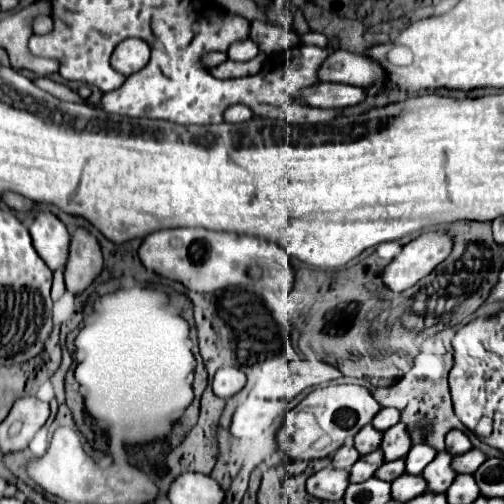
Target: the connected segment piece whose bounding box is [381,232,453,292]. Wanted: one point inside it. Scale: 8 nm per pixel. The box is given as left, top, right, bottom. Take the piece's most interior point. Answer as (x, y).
(418, 259)

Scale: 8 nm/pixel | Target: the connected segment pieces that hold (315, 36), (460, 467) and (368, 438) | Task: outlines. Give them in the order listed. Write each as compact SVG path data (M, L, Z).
M307 32L307 34L303 34L303 42L315 44L315 46L321 46L321 48L331 48L331 42L327 40L327 36L319 34L319 32Z
M473 448L473 450L465 452L463 456L455 456L453 458L453 470L459 472L459 474L473 474L485 462L485 458L487 456L481 450Z
M367 424L355 436L355 448L359 450L359 454L369 454L381 446L381 440L383 440L383 432L379 432L371 424Z

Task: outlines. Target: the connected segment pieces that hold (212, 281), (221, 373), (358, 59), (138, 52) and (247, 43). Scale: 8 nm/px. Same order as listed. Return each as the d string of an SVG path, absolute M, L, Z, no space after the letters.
M205 228L159 230L141 242L139 258L151 272L181 282L187 290L201 294L227 286L261 286L281 294L289 294L293 288L293 270L287 252L279 244L253 236L211 232Z
M219 368L213 378L213 392L219 398L231 398L245 386L245 374L239 368Z
M337 50L331 56L327 56L317 76L321 82L341 82L341 84L363 88L363 86L377 84L377 80L383 78L383 72L381 66L367 56Z
M139 38L123 40L111 56L113 68L117 68L117 72L121 72L123 76L139 72L141 68L145 68L147 62L149 62L149 46Z
M247 38L247 40L243 40L243 42L235 42L235 44L231 44L229 50L227 50L227 56L229 56L229 60L233 60L233 62L247 62L247 60L253 60L257 54L259 54L257 44L255 44L251 38Z

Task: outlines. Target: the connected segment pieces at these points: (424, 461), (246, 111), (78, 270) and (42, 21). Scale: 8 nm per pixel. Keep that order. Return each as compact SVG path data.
M415 444L415 446L409 450L407 458L405 458L405 462L407 462L407 472L409 472L409 474L421 474L423 468L425 468L435 456L437 456L437 450L433 450L433 446L429 446L429 444Z
M233 104L233 106L229 106L229 108L225 110L223 120L225 120L225 122L245 122L245 120L249 120L251 116L253 116L251 108L247 108L245 104Z
M83 228L71 232L71 254L65 268L65 286L73 296L83 294L103 270L103 256L97 240Z
M37 16L37 20L33 20L33 34L49 34L53 28L53 22L49 16Z

